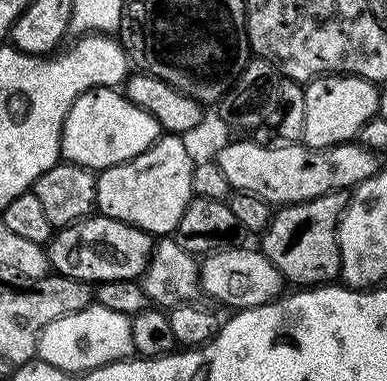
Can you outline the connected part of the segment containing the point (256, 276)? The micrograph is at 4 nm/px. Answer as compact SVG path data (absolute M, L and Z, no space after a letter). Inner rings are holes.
M225 248L211 251L199 263L200 288L206 295L213 298L213 303L221 302L224 306L232 306L233 311L254 308L281 297L285 289L284 277L274 268L274 264L264 257L259 249L240 250L241 248Z

